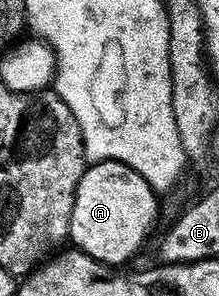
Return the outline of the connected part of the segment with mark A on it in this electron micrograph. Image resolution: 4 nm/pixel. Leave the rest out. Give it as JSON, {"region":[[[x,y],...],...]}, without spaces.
{"region":[[[118,161],[85,166],[70,217],[68,239],[71,246],[107,265],[134,258],[156,223],[156,199],[157,192],[150,184],[137,171]]]}

